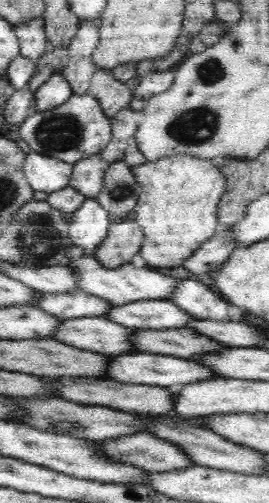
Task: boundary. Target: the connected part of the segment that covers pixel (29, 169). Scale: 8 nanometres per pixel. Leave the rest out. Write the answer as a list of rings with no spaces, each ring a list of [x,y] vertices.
[[[30,151],[25,158],[23,171],[33,192],[51,193],[69,185],[73,164]]]

